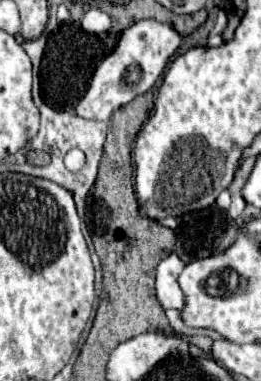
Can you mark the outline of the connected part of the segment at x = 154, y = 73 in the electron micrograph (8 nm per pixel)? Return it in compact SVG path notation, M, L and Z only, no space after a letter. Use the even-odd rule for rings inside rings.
M153 19L133 23L121 35L115 51L107 59L103 59L101 65L97 67L97 71L91 79L89 91L75 107L75 113L79 117L85 117L85 119L109 121L113 111L127 105L137 95L143 95L143 93L153 89L153 85L159 79L161 71L165 69L169 57L177 51L179 45L181 45L181 35L169 25L163 25L163 23L153 21Z

